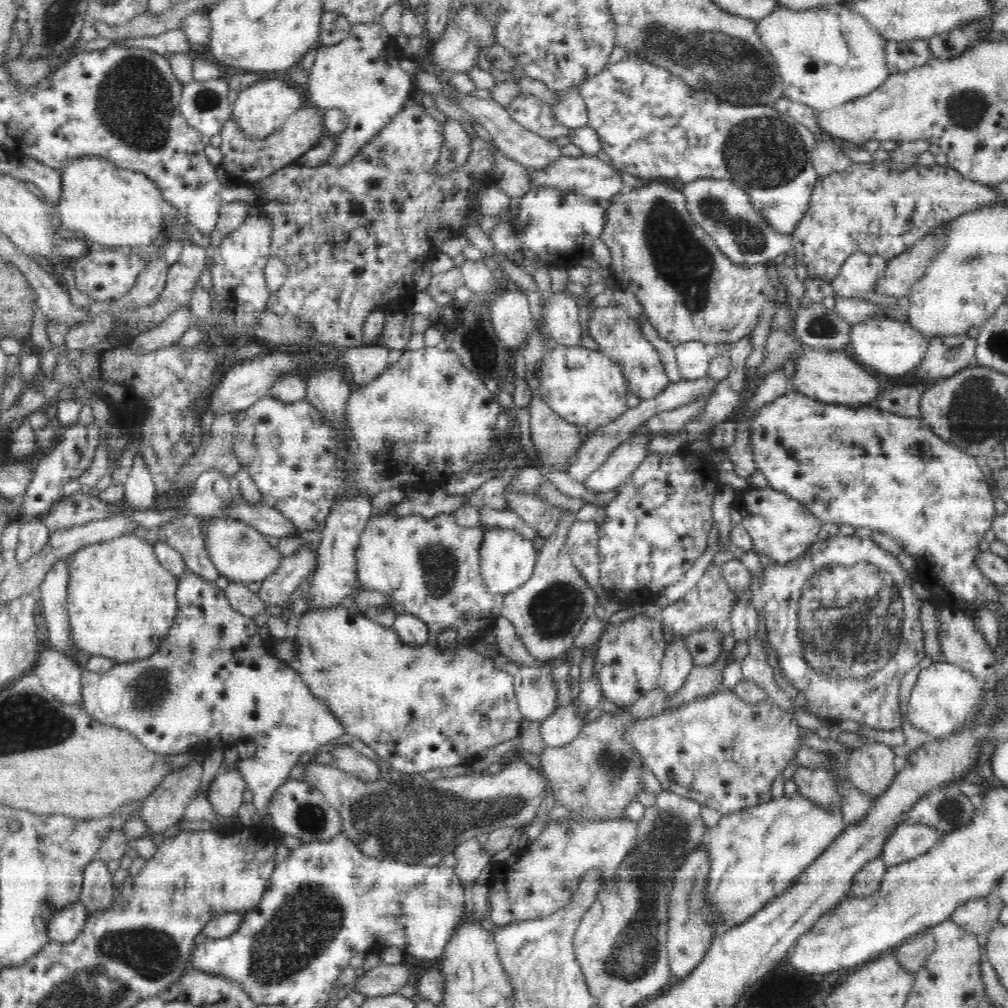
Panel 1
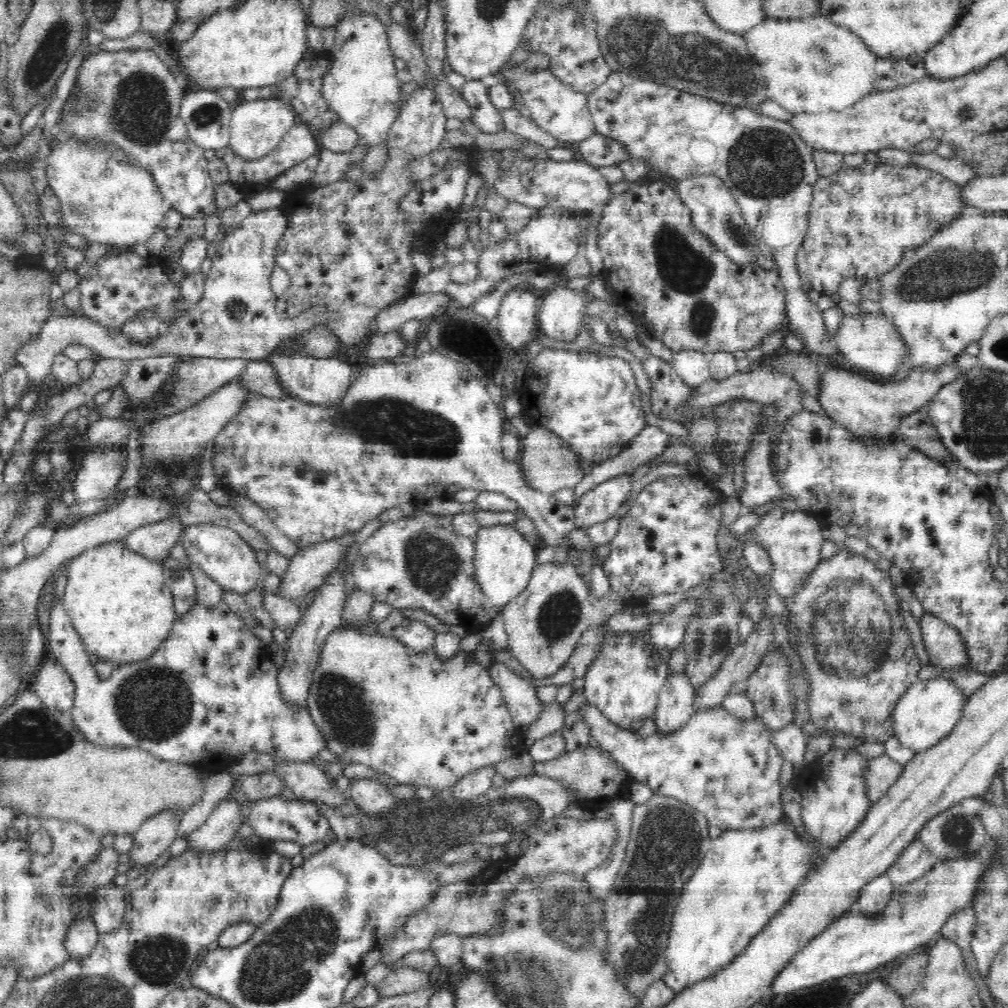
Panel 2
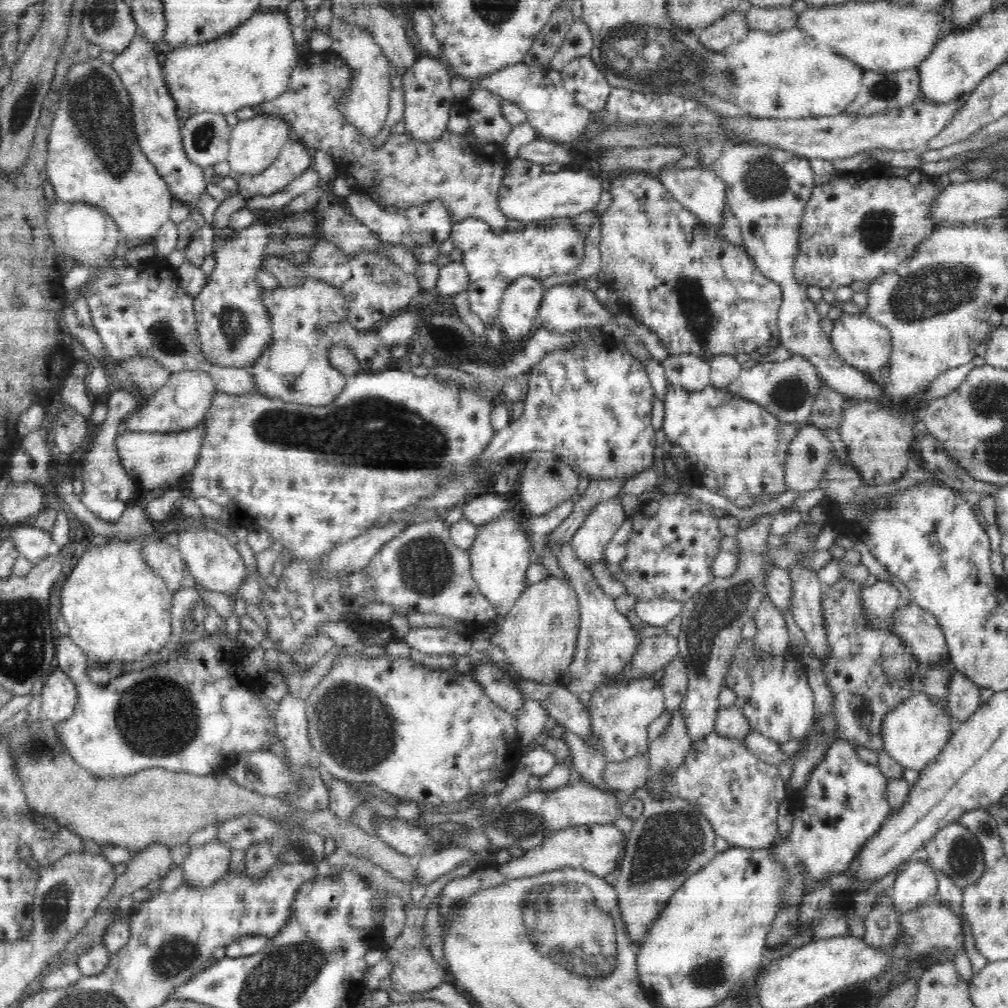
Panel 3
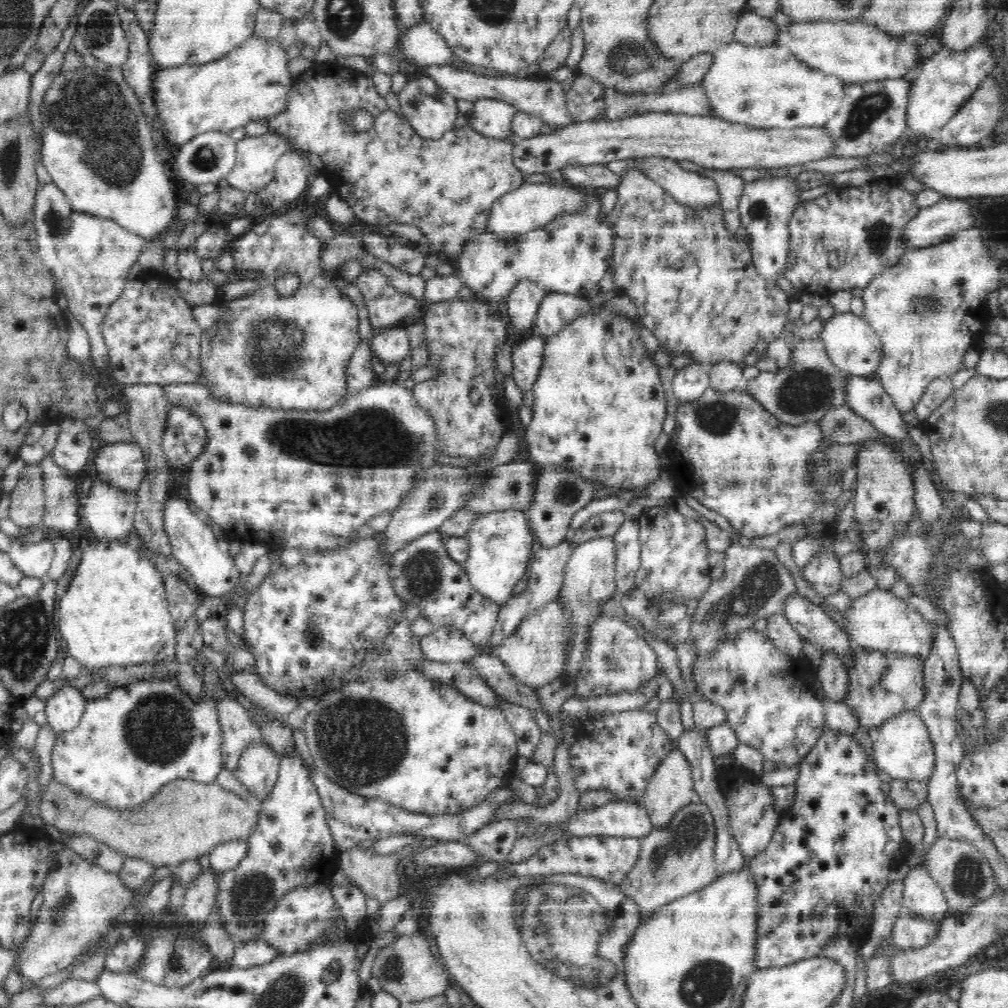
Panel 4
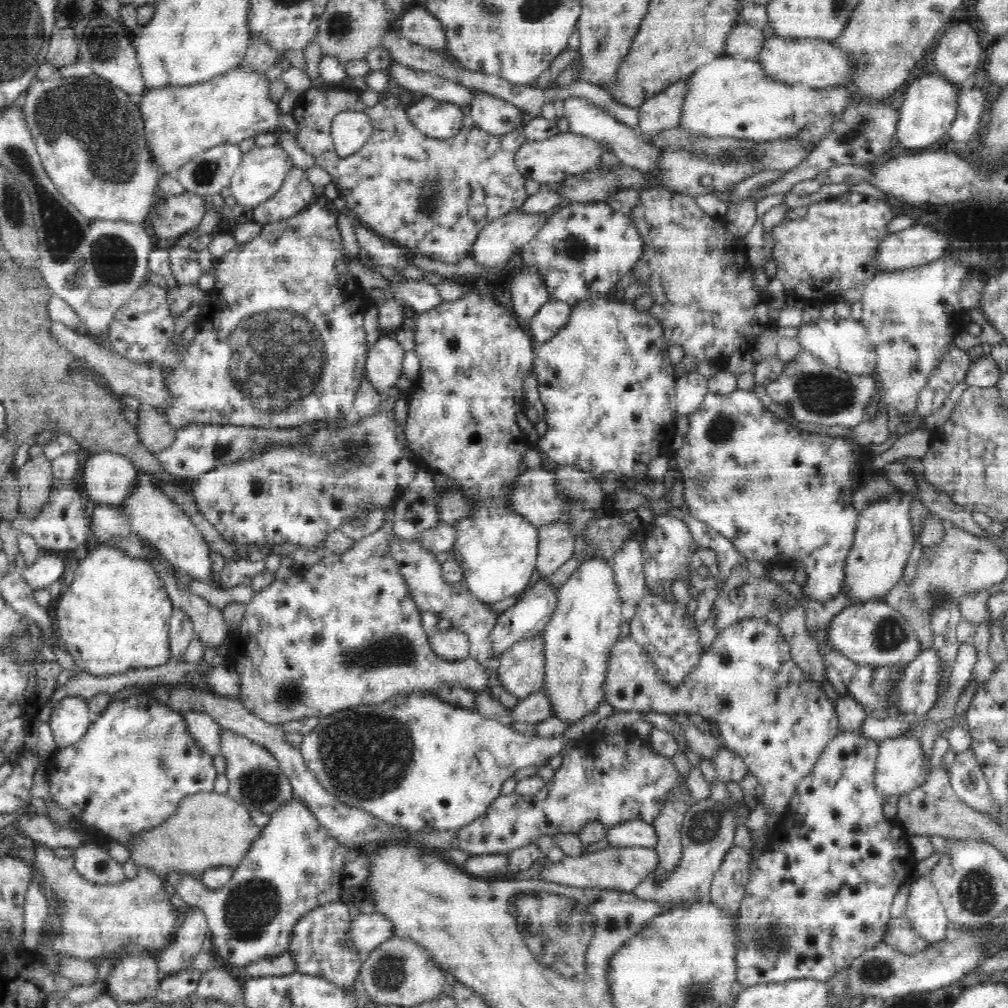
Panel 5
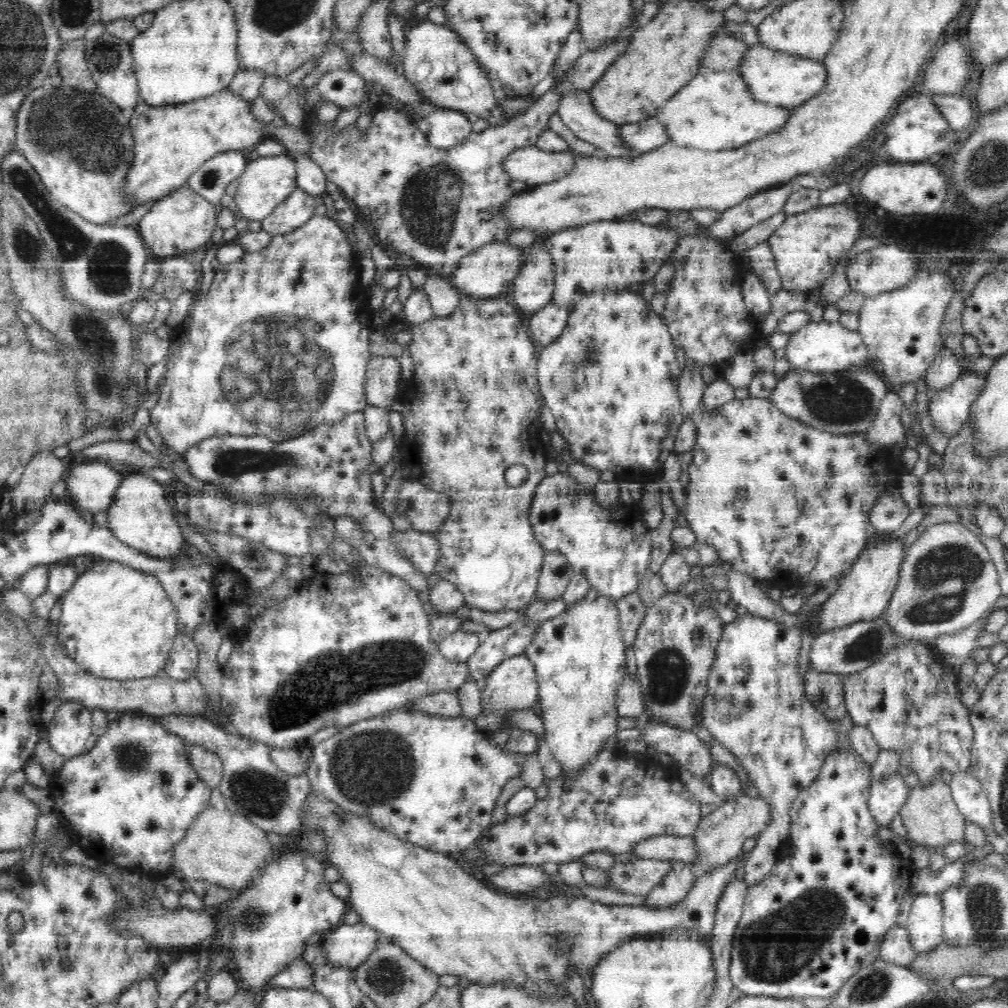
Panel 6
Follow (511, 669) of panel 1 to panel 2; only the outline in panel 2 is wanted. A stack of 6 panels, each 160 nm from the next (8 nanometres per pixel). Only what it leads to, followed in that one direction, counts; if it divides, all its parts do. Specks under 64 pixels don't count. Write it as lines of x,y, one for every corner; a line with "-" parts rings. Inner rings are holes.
494,661
488,671
492,681
502,691
513,723
524,728
531,725
544,710
542,701
536,695
537,688
530,680
510,670
505,663

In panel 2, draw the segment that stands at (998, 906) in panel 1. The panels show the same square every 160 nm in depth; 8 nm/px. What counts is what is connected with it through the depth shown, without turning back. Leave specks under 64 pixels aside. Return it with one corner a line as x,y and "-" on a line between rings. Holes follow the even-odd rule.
966,907
952,913
938,932
938,936
946,937
946,939
954,941
962,947
964,964
972,978
976,978
979,971
970,947
975,926
976,913
972,907

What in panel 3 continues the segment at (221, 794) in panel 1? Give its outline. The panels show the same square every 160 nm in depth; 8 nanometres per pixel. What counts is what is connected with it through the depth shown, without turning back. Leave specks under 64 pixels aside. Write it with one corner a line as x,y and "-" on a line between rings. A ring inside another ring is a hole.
214,837
191,848
184,859
184,883
192,887
211,887
230,869
230,847

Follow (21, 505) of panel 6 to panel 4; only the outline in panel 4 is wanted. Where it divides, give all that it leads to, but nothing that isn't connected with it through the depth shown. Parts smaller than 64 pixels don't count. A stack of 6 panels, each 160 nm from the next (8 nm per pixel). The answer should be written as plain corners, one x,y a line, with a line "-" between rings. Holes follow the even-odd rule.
28,463
21,472
18,484
10,492
9,519
19,527
43,526
46,494
43,489
43,472
39,463

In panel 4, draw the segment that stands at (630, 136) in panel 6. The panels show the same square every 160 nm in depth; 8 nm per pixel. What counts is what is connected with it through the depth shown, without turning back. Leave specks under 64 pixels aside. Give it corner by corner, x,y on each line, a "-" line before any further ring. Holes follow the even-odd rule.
698,53
678,66
674,74
659,90
660,93
671,93
682,87
702,82
708,69
713,64
713,53

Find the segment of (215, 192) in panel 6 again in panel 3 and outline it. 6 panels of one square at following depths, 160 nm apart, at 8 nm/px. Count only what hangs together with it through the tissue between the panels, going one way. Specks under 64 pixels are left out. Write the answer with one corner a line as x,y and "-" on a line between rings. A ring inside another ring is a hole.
196,113
184,118
180,130
188,159
203,169
227,160
231,126
220,113

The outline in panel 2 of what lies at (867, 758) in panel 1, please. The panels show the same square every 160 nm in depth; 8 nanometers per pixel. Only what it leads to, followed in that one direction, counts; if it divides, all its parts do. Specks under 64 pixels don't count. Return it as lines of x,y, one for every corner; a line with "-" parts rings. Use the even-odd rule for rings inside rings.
886,754
868,760
864,782
866,797
870,799
872,804
878,802
888,792
888,789
902,774
902,770
903,767
892,758
886,756

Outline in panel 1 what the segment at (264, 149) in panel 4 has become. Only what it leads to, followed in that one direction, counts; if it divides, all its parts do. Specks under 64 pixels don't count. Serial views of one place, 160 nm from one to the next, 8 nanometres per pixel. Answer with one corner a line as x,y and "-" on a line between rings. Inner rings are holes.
276,74
276,77
263,76
261,81
254,82
247,89
239,91
238,98
233,105
232,117
236,119
242,131
261,139
277,131
286,119
305,103
307,103
306,96
302,94
300,87
294,87
291,82
286,82
282,74

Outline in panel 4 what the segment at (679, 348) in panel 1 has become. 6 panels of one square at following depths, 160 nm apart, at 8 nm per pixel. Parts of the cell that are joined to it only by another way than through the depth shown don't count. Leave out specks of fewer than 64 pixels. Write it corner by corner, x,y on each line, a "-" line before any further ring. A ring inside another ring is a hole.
693,362
676,369
672,380
672,390
680,404
698,400
708,388
711,388
709,371
703,364

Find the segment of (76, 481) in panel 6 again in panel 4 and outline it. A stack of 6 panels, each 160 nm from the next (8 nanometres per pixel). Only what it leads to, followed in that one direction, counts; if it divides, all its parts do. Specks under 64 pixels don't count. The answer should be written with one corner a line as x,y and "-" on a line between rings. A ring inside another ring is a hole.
136,441
103,445
95,455
96,477
122,491
136,492
146,476
146,457

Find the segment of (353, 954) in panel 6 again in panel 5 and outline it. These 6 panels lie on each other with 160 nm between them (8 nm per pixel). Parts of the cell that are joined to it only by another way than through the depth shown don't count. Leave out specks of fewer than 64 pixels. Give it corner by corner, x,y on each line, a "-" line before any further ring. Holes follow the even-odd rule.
375,910
372,914
360,913
358,916
352,917
348,935
350,935
354,947
365,956
392,938
394,930
392,921
388,918
384,919
384,915

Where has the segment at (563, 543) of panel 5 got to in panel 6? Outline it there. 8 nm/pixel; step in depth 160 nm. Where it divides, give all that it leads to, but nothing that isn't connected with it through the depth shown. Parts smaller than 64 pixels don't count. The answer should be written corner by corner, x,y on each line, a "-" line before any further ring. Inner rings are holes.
558,551
545,552
542,568
539,572
536,598
542,601
557,599
562,596
572,580
574,569
566,562
566,556

